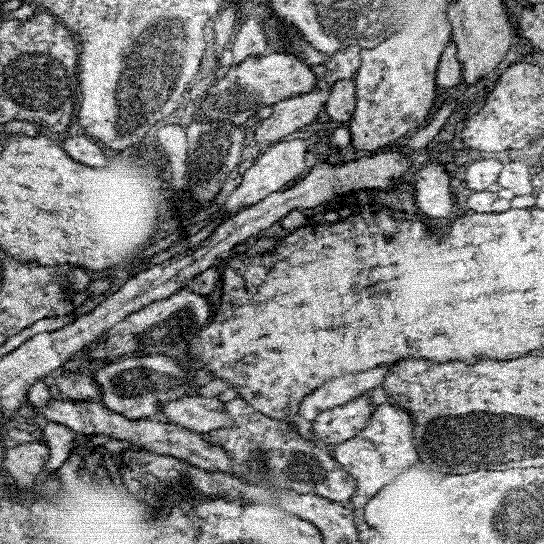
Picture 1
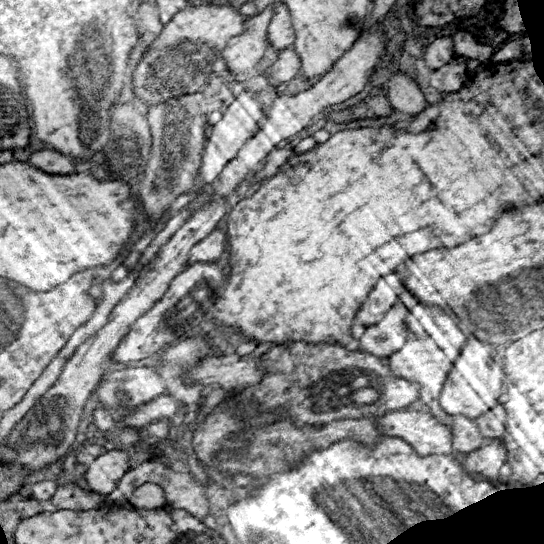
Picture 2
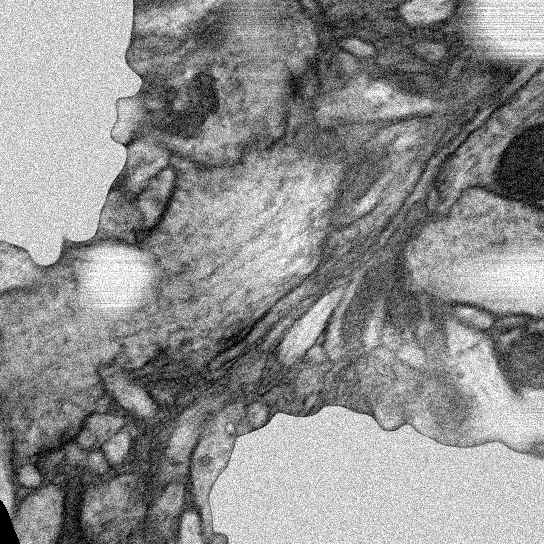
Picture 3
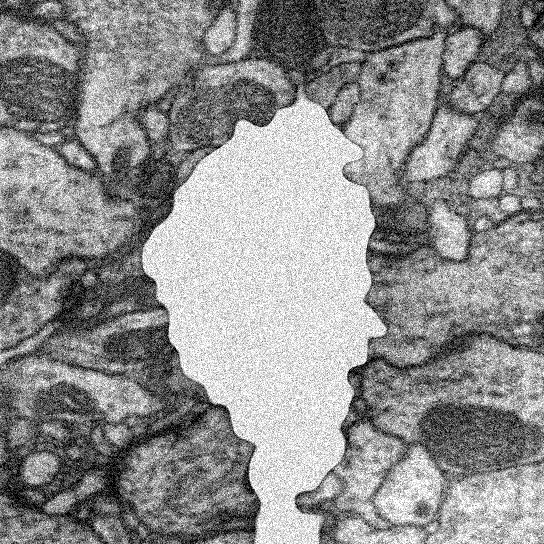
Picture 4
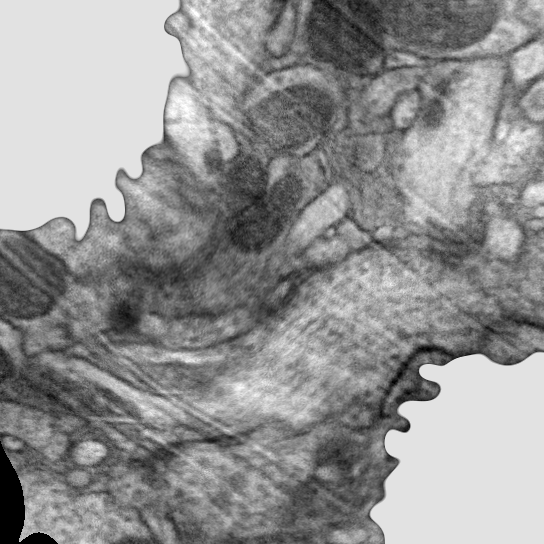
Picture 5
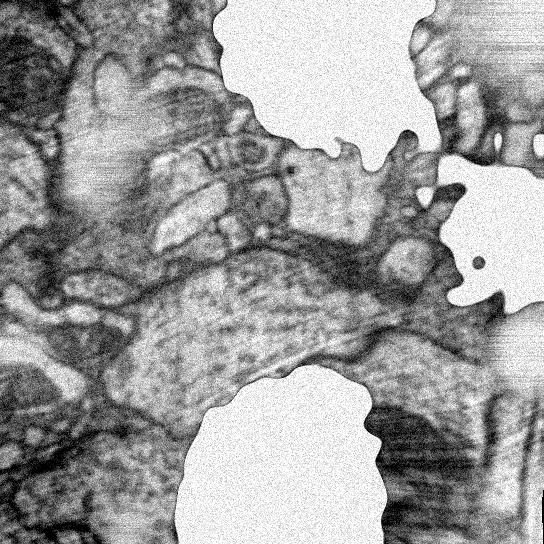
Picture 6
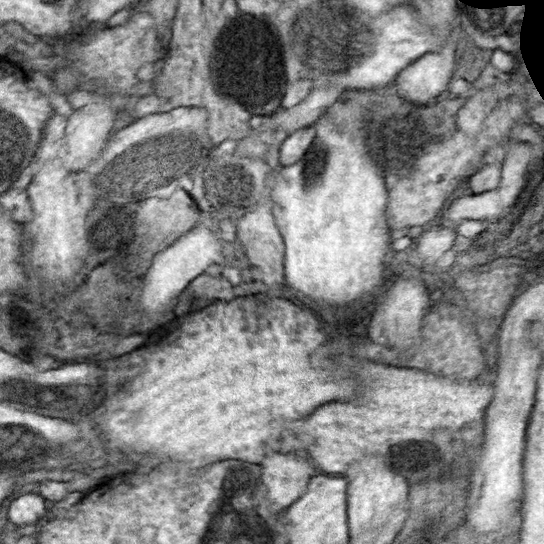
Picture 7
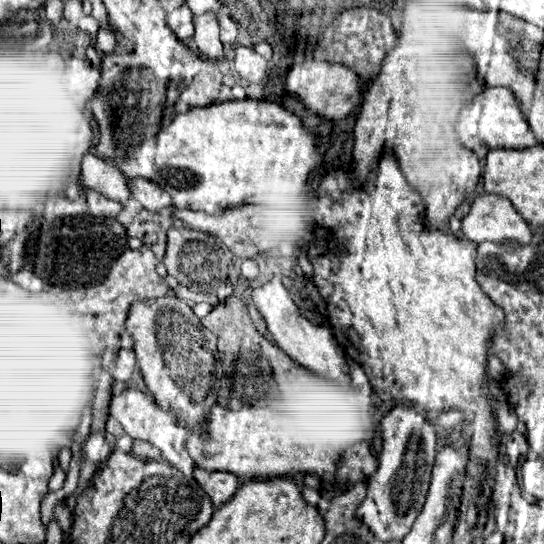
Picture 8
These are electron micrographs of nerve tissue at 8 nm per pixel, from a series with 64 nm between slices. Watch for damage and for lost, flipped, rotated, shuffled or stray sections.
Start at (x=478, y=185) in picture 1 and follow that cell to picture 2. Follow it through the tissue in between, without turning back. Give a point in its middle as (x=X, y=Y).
(x=439, y=53)

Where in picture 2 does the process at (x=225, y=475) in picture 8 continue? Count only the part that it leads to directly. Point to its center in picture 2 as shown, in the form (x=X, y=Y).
(x=51, y=161)

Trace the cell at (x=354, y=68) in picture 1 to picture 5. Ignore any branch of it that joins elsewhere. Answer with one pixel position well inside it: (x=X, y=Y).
(x=397, y=60)

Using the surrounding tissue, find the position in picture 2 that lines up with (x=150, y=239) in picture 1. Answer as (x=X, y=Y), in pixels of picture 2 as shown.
(x=148, y=222)

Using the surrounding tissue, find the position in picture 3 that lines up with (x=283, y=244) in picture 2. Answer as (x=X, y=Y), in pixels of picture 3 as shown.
(x=256, y=261)

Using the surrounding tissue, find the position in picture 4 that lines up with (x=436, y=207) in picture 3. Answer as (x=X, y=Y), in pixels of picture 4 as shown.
(x=85, y=274)

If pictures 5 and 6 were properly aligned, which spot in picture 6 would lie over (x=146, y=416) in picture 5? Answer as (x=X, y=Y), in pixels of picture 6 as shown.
(x=69, y=400)

